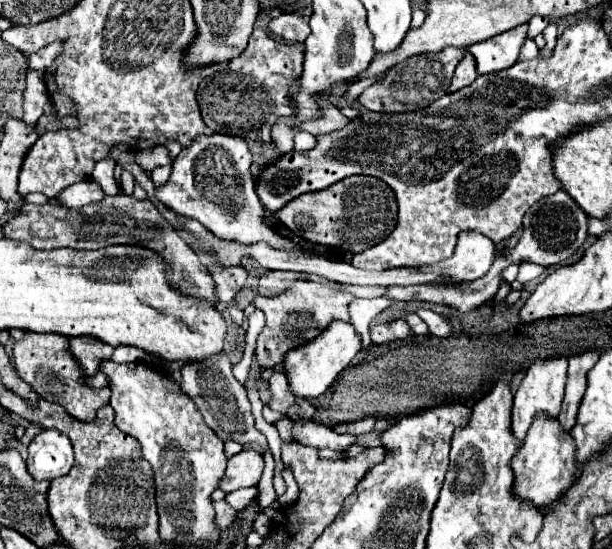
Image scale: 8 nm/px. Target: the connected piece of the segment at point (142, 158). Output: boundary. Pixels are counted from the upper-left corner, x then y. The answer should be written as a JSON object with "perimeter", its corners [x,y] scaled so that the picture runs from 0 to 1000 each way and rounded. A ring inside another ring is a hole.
{"perimeter":[[[258,264],[258,268],[245,268],[245,271],[235,271],[222,282],[222,297],[239,308],[239,311],[248,311],[252,304],[258,301],[271,301],[271,297],[281,297],[281,286],[275,279],[271,268]]]}

